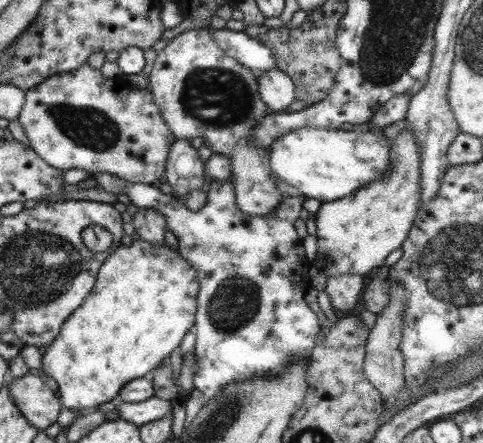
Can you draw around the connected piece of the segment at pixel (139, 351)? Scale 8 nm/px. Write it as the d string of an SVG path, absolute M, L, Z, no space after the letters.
M138 238L118 248L98 268L94 285L78 308L64 320L57 337L42 355L41 369L55 384L62 408L76 413L96 410L97 406L115 399L128 381L155 371L170 353L180 346L183 335L193 328L198 280L196 270L164 242L150 244Z

